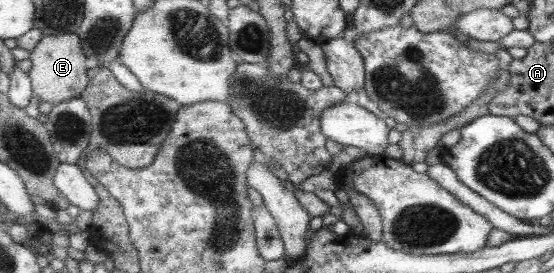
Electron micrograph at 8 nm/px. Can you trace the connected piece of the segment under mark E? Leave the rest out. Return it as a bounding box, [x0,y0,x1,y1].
[28,33,87,103]

